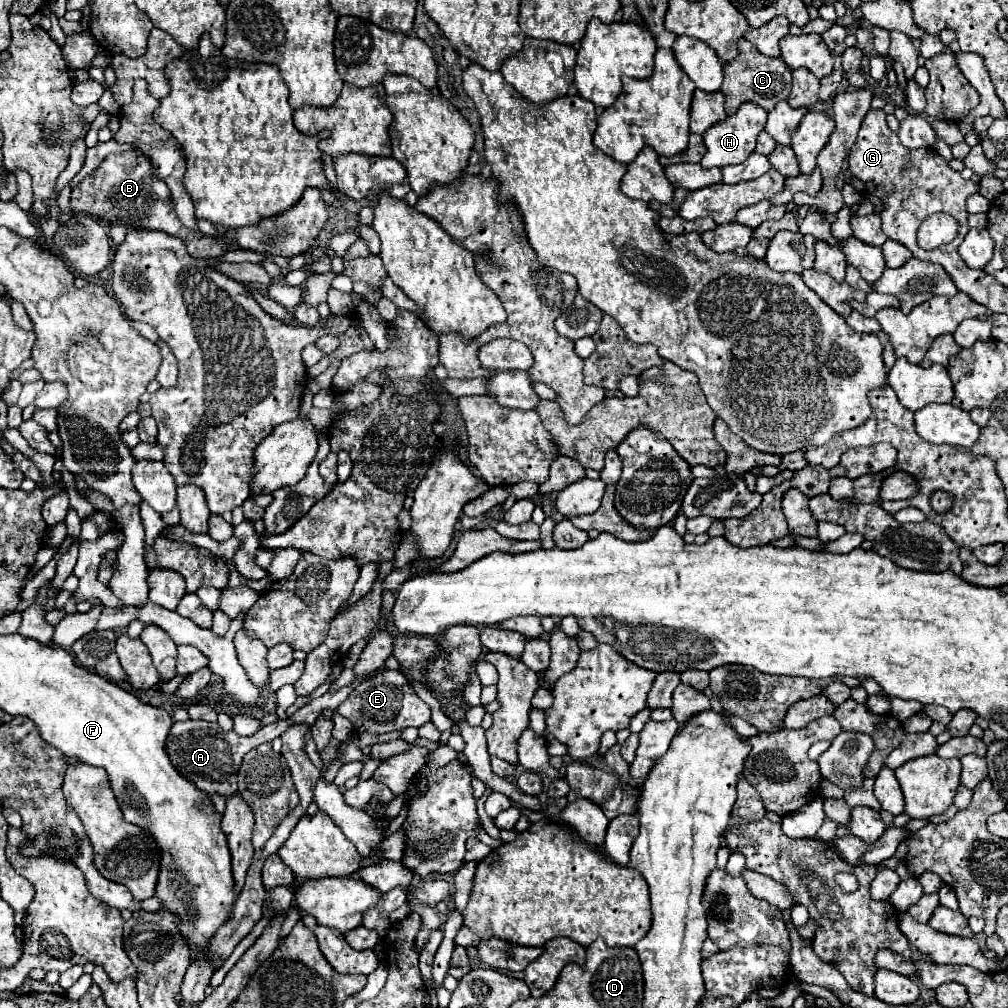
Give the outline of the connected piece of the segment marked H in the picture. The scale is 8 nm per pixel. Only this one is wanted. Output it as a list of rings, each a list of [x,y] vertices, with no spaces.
[[[744,102],[736,114],[728,116],[726,120],[714,124],[704,132],[704,144],[706,144],[706,154],[702,156],[700,164],[704,168],[722,168],[728,164],[740,164],[744,162],[756,148],[756,138],[766,126],[766,110],[758,106],[756,102]]]

